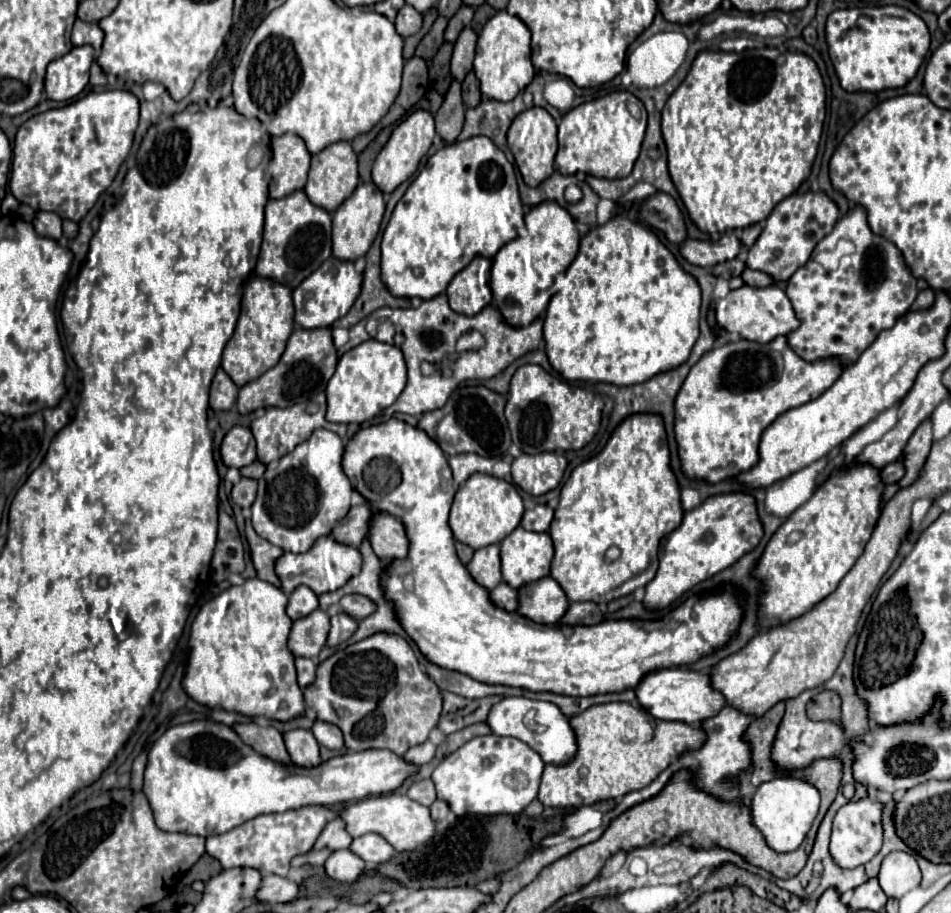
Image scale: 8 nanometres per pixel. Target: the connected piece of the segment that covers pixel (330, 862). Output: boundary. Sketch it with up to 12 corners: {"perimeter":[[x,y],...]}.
{"perimeter":[[350,849],[334,851],[324,869],[334,881],[354,883],[364,861]]}

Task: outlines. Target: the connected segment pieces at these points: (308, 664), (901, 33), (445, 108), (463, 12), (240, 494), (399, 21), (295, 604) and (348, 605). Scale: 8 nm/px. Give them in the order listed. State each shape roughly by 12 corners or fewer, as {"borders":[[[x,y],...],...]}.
{"borders":[[[296,657],[298,685],[304,689],[314,681],[316,665]],[[898,7],[828,15],[844,91],[904,87],[930,49],[926,23]],[[452,81],[436,113],[436,133],[454,143],[464,125],[466,107],[460,83]],[[468,5],[456,11],[448,21],[446,37],[448,43],[458,39],[464,27],[470,25],[472,7]],[[242,477],[232,487],[232,501],[250,507],[256,497],[256,481]],[[410,5],[398,11],[394,25],[400,37],[420,31],[422,15]],[[306,585],[288,597],[286,615],[292,621],[318,609],[318,597]],[[346,595],[340,607],[352,619],[362,621],[376,605],[362,595]]]}

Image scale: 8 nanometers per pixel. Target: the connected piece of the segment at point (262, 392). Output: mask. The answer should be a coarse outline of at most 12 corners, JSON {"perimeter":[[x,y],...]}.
{"perimeter":[[294,329],[276,367],[238,395],[238,411],[324,391],[338,363],[332,329]]}

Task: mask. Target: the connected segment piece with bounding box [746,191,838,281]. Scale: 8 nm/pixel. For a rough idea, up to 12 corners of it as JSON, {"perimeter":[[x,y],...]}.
{"perimeter":[[826,193],[772,209],[746,267],[788,281],[838,221]]}

